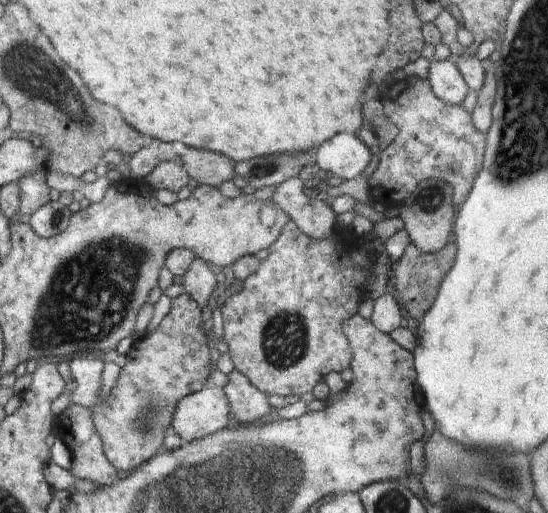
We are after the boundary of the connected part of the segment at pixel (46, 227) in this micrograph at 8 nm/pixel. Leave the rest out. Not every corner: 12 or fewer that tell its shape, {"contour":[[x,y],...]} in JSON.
{"contour":[[50,201],[30,215],[42,238],[66,230],[71,217],[64,203]]}

